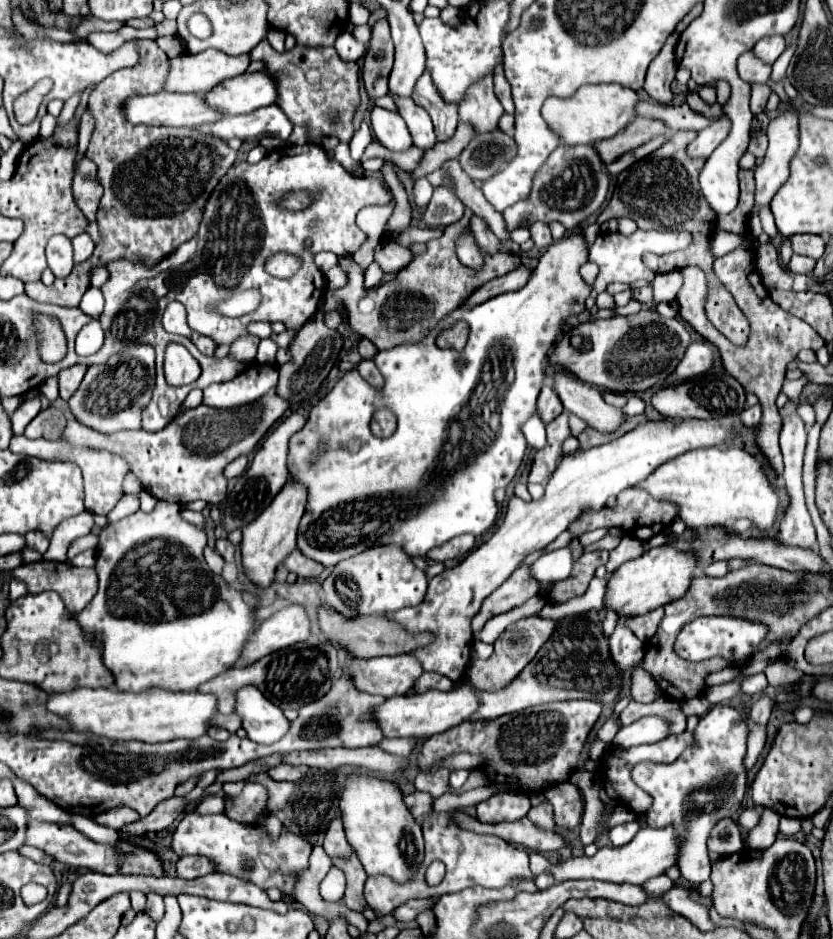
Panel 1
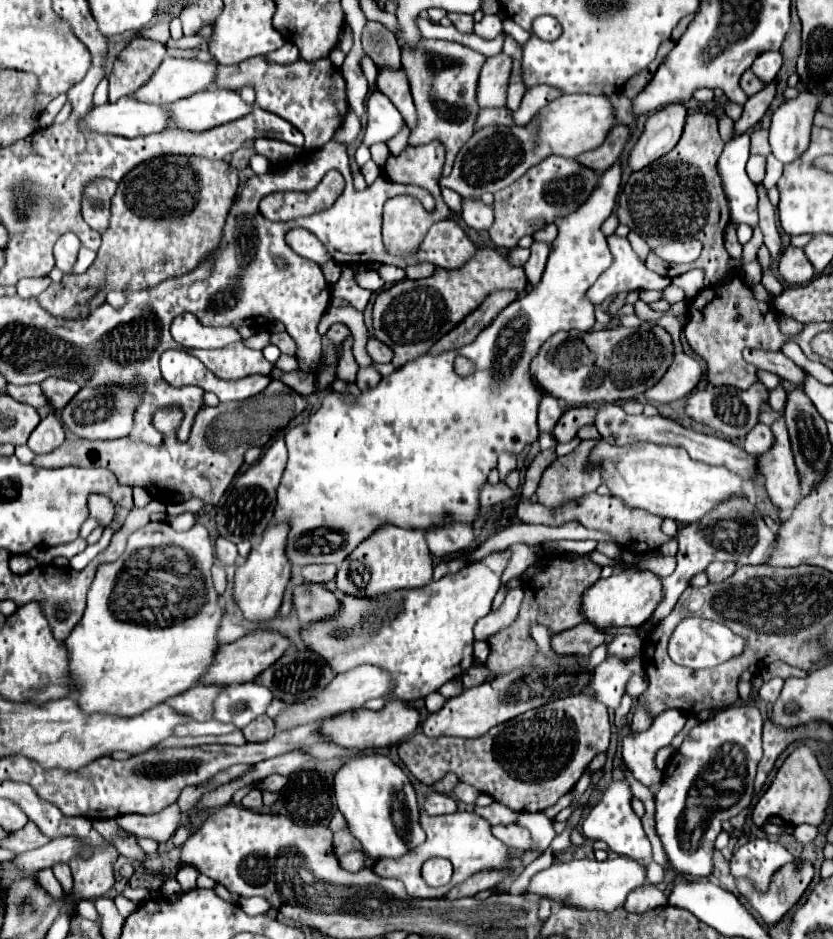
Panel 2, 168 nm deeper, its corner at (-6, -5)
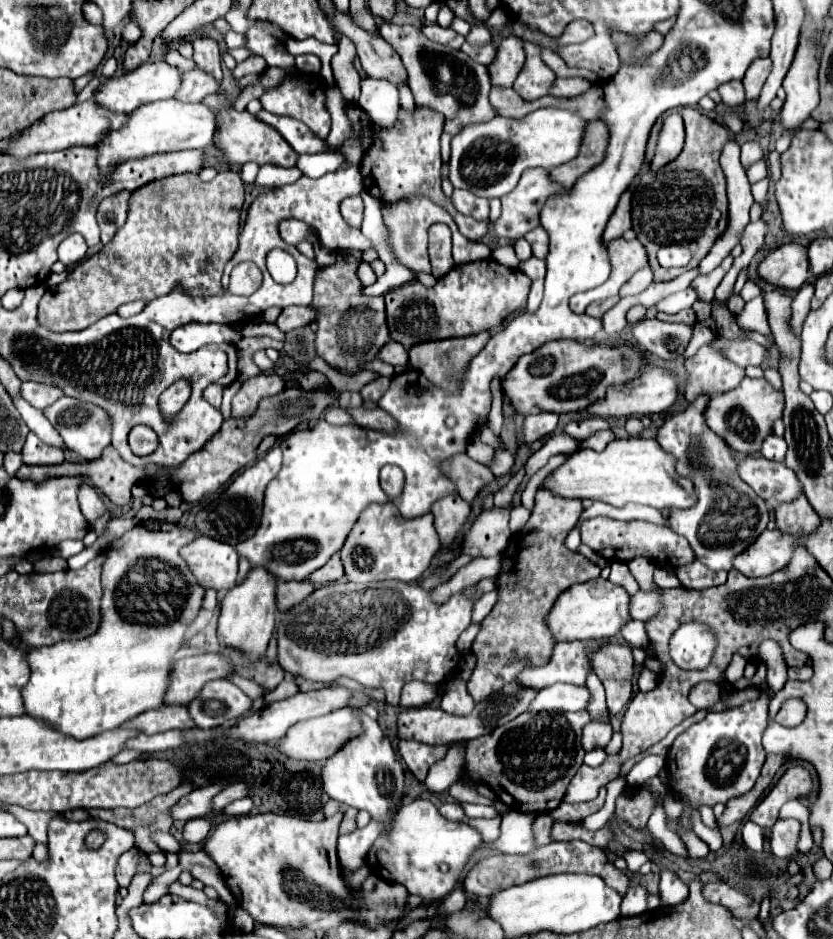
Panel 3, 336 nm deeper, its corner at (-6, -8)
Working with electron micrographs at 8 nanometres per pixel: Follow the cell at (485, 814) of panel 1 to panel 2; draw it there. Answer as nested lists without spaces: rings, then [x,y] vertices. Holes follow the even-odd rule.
[[[493,802],[491,806],[487,806],[487,808],[475,808],[475,812],[479,812],[479,816],[483,816],[487,822],[491,822],[491,824],[513,824],[513,822],[517,822],[517,818],[519,818],[519,812],[515,812],[515,810],[511,810],[511,808],[505,808],[503,804],[499,804],[499,802]]]

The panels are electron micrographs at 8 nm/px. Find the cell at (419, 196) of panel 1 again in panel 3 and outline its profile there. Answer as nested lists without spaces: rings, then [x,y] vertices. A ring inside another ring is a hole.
[[[553,107],[531,111],[521,119],[495,117],[485,123],[467,125],[451,139],[451,183],[477,197],[503,197],[517,185],[525,169],[553,169],[571,161],[579,151],[583,129],[585,121],[577,113]]]

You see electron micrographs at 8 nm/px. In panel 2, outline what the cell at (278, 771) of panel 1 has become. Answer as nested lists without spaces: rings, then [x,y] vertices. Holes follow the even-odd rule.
[[[271,774],[271,776],[267,776],[265,780],[263,780],[263,788],[267,788],[267,790],[273,790],[273,792],[279,792],[289,780],[287,780],[289,776],[281,776],[281,774]]]

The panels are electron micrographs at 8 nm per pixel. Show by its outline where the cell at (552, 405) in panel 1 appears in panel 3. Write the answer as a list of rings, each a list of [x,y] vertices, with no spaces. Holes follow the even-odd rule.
[[[539,413],[539,415],[527,415],[523,423],[523,441],[533,443],[537,439],[543,439],[551,435],[557,427],[559,417],[555,413]]]

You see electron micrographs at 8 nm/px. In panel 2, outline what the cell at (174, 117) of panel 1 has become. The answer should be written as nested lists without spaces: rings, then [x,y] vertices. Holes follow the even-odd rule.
[[[123,96],[115,104],[93,108],[83,118],[85,130],[115,134],[125,138],[161,132],[171,124],[171,112],[165,106],[147,104],[133,96]]]

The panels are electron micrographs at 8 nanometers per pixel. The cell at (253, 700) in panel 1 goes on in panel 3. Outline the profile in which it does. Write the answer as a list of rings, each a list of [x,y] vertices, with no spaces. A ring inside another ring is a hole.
[[[225,679],[205,683],[199,695],[189,701],[187,709],[197,727],[217,727],[227,719],[239,719],[253,707],[253,699],[247,697],[237,685]]]

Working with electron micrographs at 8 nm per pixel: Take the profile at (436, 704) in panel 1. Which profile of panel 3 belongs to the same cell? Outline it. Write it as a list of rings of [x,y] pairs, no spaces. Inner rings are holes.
[[[343,707],[329,715],[321,715],[315,719],[307,719],[303,723],[295,723],[287,731],[287,735],[277,743],[277,751],[299,761],[325,761],[337,751],[337,747],[341,747],[347,739],[351,739],[351,735],[359,733],[359,719],[353,711],[355,711],[353,707]]]

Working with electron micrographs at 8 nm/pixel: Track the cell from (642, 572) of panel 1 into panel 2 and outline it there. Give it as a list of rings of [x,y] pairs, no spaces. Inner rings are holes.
[[[623,570],[609,578],[599,578],[583,594],[583,612],[597,626],[643,626],[665,596],[661,578],[651,570]]]

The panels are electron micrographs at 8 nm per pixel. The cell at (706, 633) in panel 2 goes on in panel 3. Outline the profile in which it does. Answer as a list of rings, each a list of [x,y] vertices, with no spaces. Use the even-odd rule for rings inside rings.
[[[685,623],[671,637],[671,657],[683,669],[701,669],[711,661],[715,643],[715,635],[707,625]]]

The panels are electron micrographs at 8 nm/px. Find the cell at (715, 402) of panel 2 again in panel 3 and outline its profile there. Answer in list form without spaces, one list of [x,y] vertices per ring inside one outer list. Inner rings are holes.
[[[745,377],[739,387],[727,393],[715,395],[711,399],[705,411],[705,419],[707,419],[707,425],[717,435],[721,435],[733,451],[741,455],[753,455],[761,451],[761,443],[765,441],[767,435],[773,433],[773,423],[783,417],[783,407],[785,407],[785,399],[781,389],[771,387],[771,383],[765,377],[761,379]]]

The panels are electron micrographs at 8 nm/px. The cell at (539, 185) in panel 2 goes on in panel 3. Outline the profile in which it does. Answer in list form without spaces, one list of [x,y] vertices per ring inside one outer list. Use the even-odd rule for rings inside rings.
[[[537,167],[537,169],[527,169],[527,171],[523,173],[523,177],[519,179],[517,187],[515,187],[509,195],[503,195],[503,197],[501,197],[503,213],[501,213],[501,217],[499,217],[499,219],[495,221],[495,225],[493,225],[497,237],[519,239],[519,237],[523,237],[527,231],[535,229],[535,227],[539,225],[539,211],[541,211],[541,207],[545,205],[547,197],[549,197],[549,195],[555,195],[555,193],[563,193],[563,191],[567,191],[567,189],[559,187],[557,183],[553,183],[553,181],[549,179],[549,171],[547,171],[547,169],[541,169],[541,167]]]

